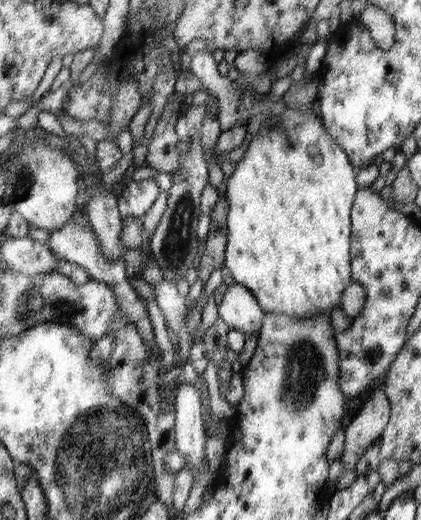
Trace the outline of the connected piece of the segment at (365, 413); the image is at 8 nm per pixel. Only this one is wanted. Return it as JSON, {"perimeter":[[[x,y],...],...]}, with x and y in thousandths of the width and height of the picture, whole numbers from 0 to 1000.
{"perimeter":[[[891,748],[886,758],[867,767],[857,787],[817,823],[819,848],[810,892],[815,902],[843,904],[848,883],[857,871],[900,842],[926,804],[926,777],[910,750]]]}

